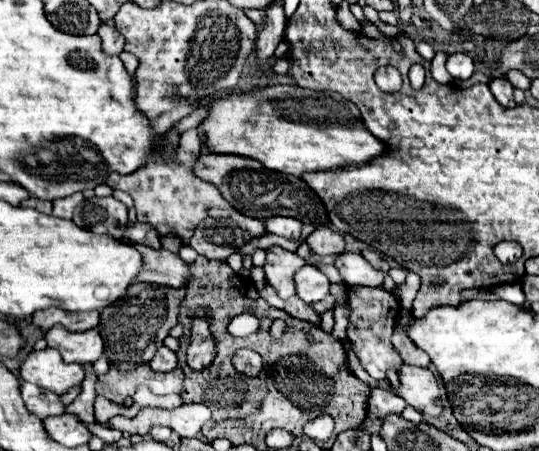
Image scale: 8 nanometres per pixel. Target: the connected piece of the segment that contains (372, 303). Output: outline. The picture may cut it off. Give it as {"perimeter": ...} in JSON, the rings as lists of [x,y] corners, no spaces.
{"perimeter":[[[352,286],[348,288],[348,306],[350,306],[350,326],[348,326],[348,340],[352,342],[360,364],[374,380],[386,380],[386,370],[394,368],[400,370],[404,362],[400,360],[400,354],[396,348],[392,348],[390,336],[400,312],[400,304],[394,298],[394,294],[380,288],[368,288],[368,286]]]}

